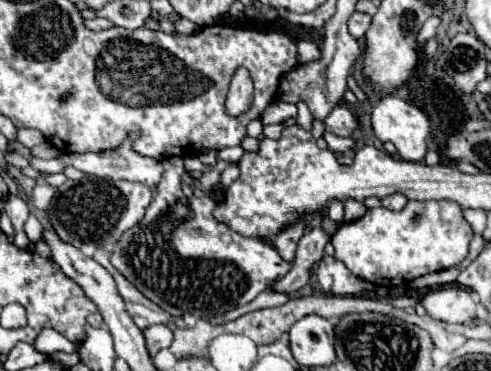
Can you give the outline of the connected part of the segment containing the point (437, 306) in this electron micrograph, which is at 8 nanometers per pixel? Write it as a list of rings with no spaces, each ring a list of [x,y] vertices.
[[[441,287],[425,293],[419,303],[427,309],[427,315],[447,323],[465,323],[475,317],[475,301],[463,287]]]

